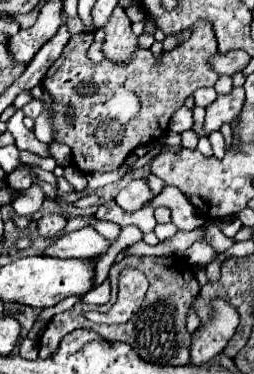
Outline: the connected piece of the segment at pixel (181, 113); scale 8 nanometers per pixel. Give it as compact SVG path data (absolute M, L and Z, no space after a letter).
M184 106L183 109L179 109L170 119L169 131L182 133L190 129L193 123L192 110Z

